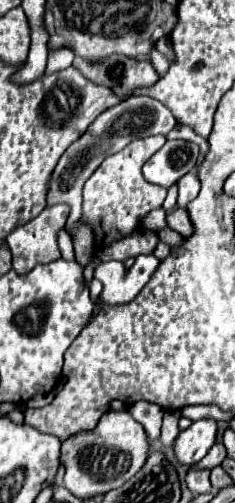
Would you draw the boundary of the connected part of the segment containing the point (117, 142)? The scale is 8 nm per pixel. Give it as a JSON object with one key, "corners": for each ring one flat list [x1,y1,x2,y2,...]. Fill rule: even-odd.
{"corners":[[131,97,107,111,103,111,99,115,99,119,93,121,93,125,89,127,89,131,77,139,61,157,61,161,57,163,53,177,51,177,51,185,49,185,49,193,47,193,47,205,55,205,55,203,67,203,71,207,71,215,69,215,69,235,73,241,73,251,75,251,76,261,83,267,90,261,95,253,93,247,93,231,89,229,91,225,81,221,83,219,83,211,81,211,81,189,85,185,85,181,93,175,93,171,101,165,101,161,107,155,113,155,117,151,121,151,127,143,141,139,141,137,149,137,149,135,167,135,173,127,177,125,173,113,159,103,157,99,151,97]]}

